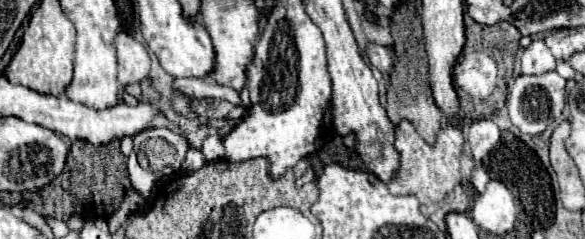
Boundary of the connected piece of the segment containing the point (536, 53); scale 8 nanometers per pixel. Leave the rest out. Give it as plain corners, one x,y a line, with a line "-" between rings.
534,39
522,53
522,73
540,75
544,71
554,71
556,59
542,39

